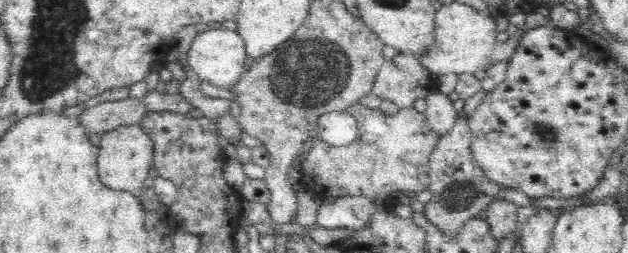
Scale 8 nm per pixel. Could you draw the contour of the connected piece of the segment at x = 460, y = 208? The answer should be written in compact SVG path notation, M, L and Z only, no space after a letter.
M458 116L454 126L439 136L434 151L429 159L429 191L433 194L429 203L425 204L423 215L438 227L446 236L454 236L466 220L482 215L483 210L501 191L501 186L492 183L474 161L471 150L472 133L469 118Z

